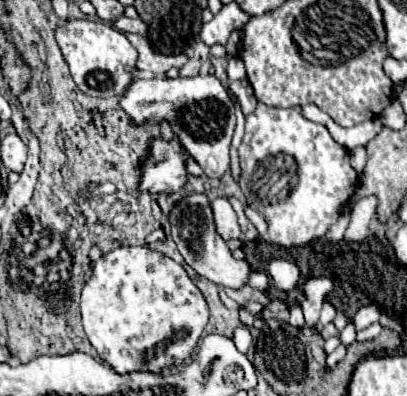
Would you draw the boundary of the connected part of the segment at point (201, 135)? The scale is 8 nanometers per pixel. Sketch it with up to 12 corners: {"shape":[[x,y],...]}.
{"shape":[[216,76],[136,78],[118,106],[132,126],[168,120],[220,178],[234,102]]}

